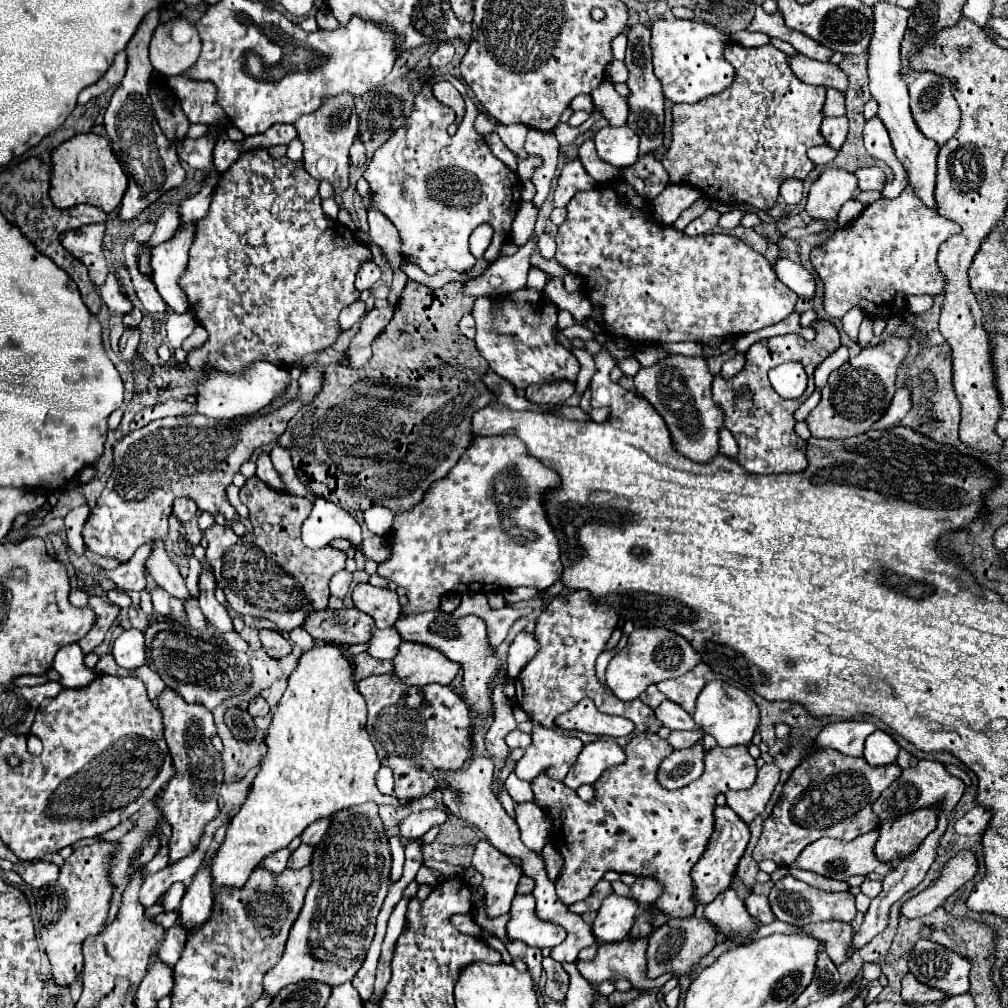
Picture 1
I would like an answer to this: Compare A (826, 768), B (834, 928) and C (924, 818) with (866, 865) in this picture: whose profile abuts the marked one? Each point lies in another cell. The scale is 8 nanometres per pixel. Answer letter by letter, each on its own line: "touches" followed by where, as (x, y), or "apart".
A: touches (833, 837)
B: apart
C: touches (874, 846)

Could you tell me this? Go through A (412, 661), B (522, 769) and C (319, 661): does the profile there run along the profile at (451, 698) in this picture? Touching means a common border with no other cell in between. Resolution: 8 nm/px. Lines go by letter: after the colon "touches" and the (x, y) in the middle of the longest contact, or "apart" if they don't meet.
A: touches (418, 685)
B: apart
C: touches (366, 723)

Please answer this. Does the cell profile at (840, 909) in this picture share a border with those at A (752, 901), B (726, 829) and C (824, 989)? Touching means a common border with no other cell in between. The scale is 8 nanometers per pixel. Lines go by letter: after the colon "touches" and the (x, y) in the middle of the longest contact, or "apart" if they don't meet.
A: touches (770, 907)
B: apart
C: apart

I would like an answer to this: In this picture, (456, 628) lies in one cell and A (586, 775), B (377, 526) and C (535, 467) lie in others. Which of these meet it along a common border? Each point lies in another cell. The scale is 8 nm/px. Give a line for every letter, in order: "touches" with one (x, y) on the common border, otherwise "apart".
A: apart
B: apart
C: touches (421, 612)

